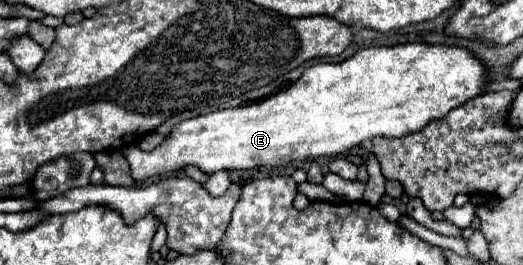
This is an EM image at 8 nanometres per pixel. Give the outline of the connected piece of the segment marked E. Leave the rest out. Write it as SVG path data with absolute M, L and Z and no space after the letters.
M399 44L363 48L351 58L327 64L319 62L309 66L297 82L277 94L229 110L215 110L205 116L179 122L171 134L151 152L143 152L137 146L129 148L131 176L137 184L153 176L165 176L181 172L193 164L205 174L219 170L247 170L257 166L283 166L293 160L309 160L319 156L335 156L359 146L363 140L385 136L399 138L417 132L427 126L429 120L445 118L449 110L465 104L469 98L483 94L487 86L487 70L471 52L459 46L429 46L429 44Z

